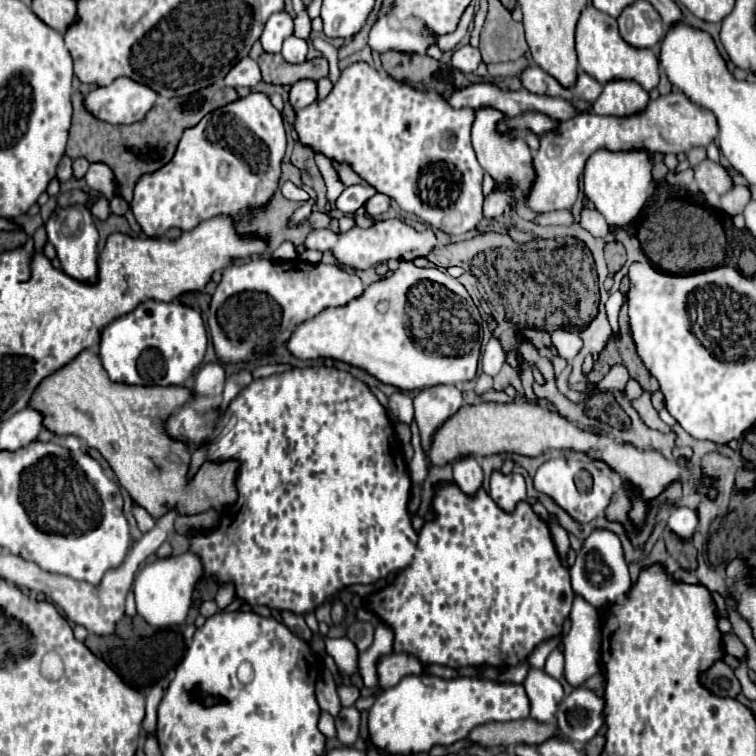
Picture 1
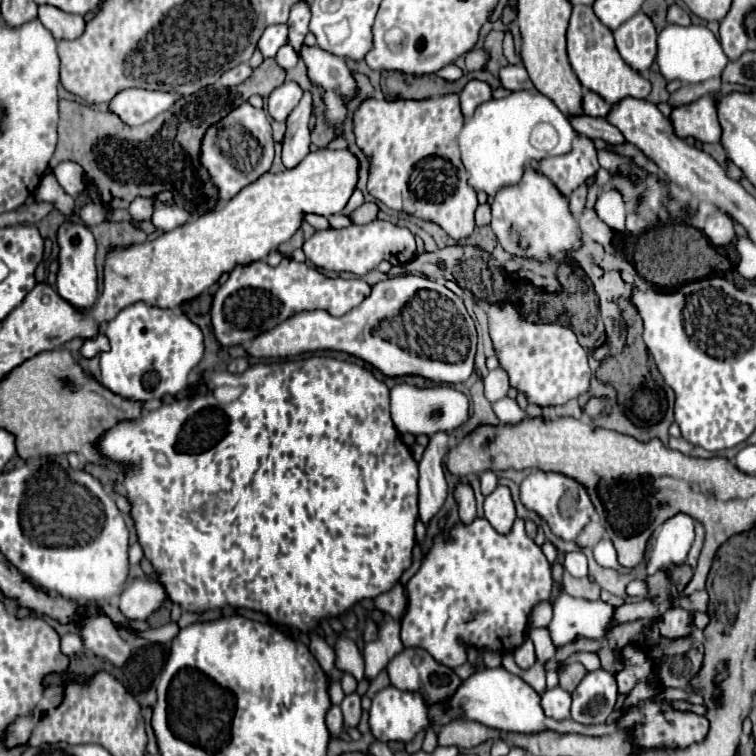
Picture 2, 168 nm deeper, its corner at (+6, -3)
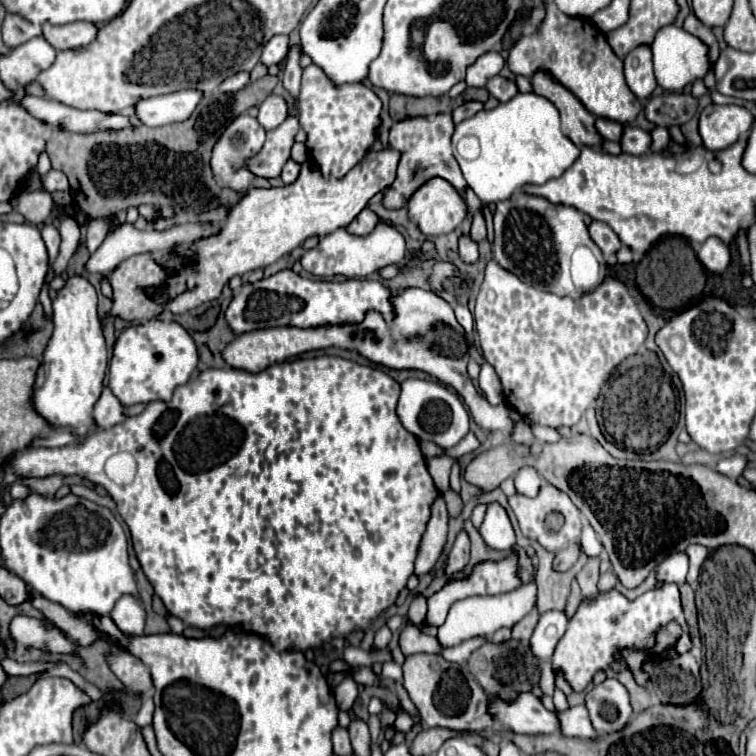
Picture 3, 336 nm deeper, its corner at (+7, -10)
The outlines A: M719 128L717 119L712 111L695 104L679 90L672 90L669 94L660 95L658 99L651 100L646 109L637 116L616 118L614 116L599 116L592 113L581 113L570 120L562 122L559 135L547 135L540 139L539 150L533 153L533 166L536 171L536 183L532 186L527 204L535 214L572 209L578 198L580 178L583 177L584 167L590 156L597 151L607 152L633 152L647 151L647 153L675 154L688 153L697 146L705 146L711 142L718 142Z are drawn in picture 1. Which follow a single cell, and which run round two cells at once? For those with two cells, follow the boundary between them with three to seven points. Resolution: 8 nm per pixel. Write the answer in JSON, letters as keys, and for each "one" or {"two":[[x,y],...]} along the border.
{"A":"one"}

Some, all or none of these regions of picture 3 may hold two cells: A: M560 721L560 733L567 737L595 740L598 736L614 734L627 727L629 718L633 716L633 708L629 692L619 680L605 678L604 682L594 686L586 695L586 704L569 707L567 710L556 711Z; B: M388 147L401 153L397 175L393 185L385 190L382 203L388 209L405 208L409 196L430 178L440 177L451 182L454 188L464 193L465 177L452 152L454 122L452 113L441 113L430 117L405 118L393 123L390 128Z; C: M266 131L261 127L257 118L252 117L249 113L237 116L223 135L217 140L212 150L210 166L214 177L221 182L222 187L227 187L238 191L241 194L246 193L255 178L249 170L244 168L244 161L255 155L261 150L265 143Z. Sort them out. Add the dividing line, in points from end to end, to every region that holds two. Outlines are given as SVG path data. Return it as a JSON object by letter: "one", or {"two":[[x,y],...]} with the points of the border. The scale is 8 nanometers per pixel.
{"A":{"two":[[585,704],[590,722],[599,735]]},"B":"one","C":"one"}

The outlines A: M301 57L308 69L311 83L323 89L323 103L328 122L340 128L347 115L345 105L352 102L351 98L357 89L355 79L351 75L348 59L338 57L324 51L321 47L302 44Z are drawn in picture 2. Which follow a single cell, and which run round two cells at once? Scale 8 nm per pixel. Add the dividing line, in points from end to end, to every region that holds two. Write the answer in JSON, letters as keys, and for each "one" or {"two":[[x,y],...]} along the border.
{"A":"one"}

